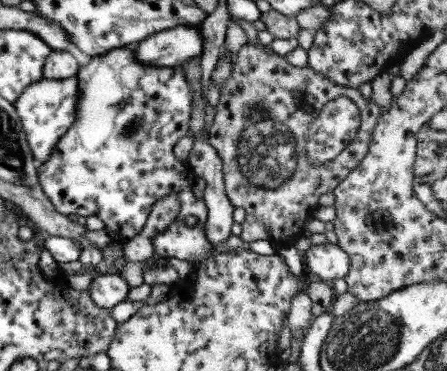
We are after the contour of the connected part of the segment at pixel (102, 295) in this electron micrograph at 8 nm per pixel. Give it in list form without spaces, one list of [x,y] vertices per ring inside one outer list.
[[[97,274],[90,284],[89,293],[97,307],[112,309],[125,301],[130,290],[125,278],[119,274]]]

